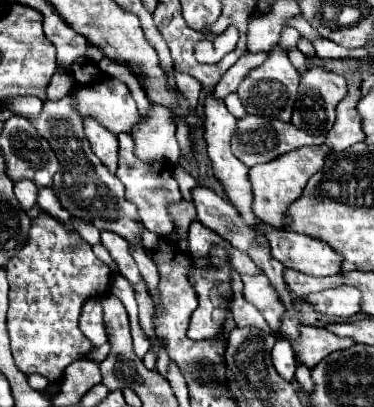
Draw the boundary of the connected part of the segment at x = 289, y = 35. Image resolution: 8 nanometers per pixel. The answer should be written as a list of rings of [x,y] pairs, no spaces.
[[[286,27],[284,31],[282,31],[282,39],[280,39],[280,45],[282,45],[282,49],[288,53],[290,49],[294,49],[294,47],[298,47],[298,41],[302,39],[302,35],[294,29],[294,27]]]

